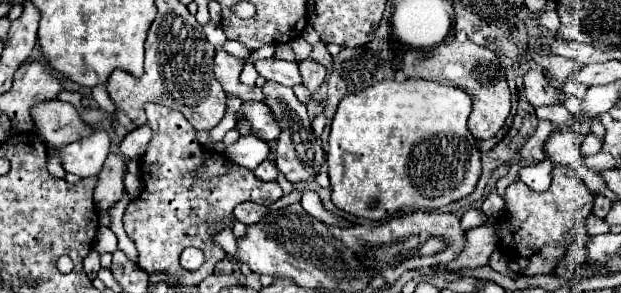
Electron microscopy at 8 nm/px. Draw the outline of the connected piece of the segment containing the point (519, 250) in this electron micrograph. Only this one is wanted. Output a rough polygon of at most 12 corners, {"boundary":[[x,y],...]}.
{"boundary":[[567,166],[547,192],[505,192],[501,242],[533,256],[585,222],[593,194]]}

